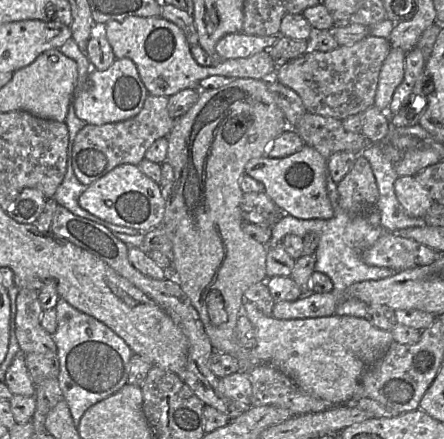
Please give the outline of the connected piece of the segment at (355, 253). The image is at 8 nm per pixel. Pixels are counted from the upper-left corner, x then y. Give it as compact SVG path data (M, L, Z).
M338 200L338 205L335 205L334 216L327 220L303 220L291 215L285 216L271 228L272 237L267 244L267 248L281 245L283 238L289 234L297 235L301 238L309 233L316 234L319 238L319 243L315 250L316 262L314 267L315 271L326 274L333 283L332 292L339 299L335 315L364 318L368 305L356 298L344 300L344 291L354 283L366 280L380 280L396 273L392 269L367 265L361 258L362 252L387 232L381 225L372 225L366 217L349 217L340 207Z

